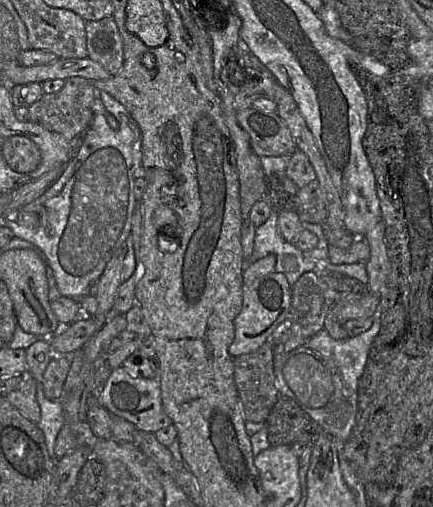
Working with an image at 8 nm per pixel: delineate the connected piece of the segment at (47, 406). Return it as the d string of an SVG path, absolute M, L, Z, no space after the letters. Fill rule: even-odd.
M41 383L38 385L36 397L41 410L41 418L37 426L44 434L48 453L54 456L57 436L66 424L63 405L61 401L53 401L46 397Z

